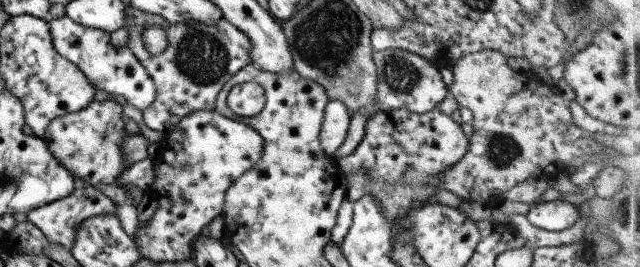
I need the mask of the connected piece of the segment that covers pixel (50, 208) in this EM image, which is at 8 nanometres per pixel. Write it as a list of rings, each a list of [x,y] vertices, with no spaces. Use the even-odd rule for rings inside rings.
[[[74,185],[74,189],[68,196],[41,205],[39,208],[30,209],[30,211],[26,212],[26,219],[40,229],[48,242],[58,243],[66,250],[70,250],[72,242],[74,242],[76,226],[78,226],[82,220],[98,214],[114,214],[115,206],[109,197],[103,195],[92,186],[78,187]]]

